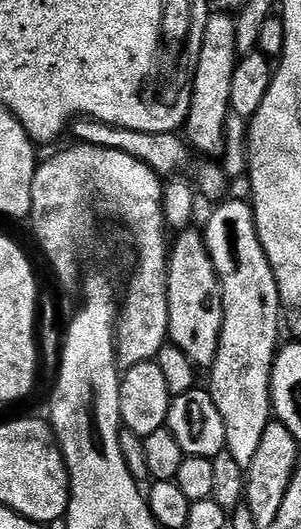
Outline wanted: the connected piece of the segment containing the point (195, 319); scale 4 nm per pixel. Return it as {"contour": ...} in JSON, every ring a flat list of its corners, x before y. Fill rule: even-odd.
{"contour":[[185,228,177,239,172,239,169,256,169,337,193,365,198,368,212,367,217,355,221,325,225,319,221,303,221,281,213,267,213,258,200,229]]}

